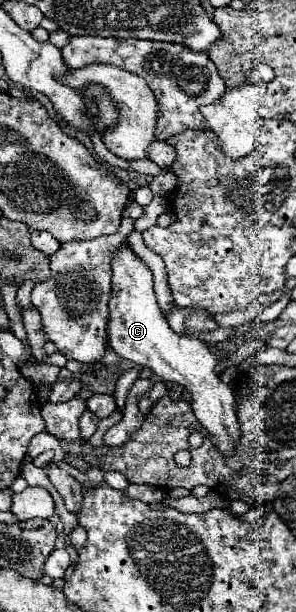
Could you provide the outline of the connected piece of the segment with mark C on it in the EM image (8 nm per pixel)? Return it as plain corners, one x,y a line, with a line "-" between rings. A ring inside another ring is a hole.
124,247
118,249
116,259
112,261
112,295
110,295
110,321
108,321
108,341
110,347
122,355
122,359
130,359
136,365
152,369
162,381
178,383
192,393
194,415
204,425
204,429
214,435
214,443
226,455
232,453
236,439
240,437
236,411
234,411
234,391
230,385
222,383
216,375
216,355
206,347
204,341
196,337
182,337
174,333
156,303
156,295
152,289
152,271
144,265
138,255

